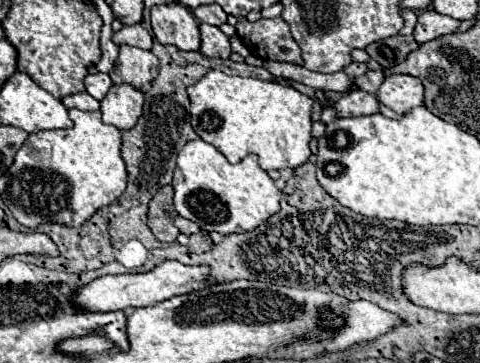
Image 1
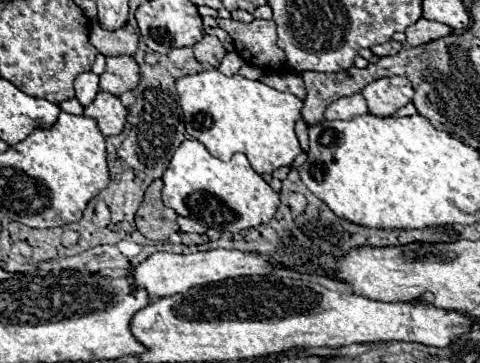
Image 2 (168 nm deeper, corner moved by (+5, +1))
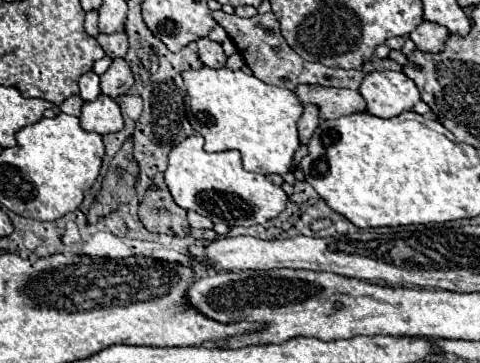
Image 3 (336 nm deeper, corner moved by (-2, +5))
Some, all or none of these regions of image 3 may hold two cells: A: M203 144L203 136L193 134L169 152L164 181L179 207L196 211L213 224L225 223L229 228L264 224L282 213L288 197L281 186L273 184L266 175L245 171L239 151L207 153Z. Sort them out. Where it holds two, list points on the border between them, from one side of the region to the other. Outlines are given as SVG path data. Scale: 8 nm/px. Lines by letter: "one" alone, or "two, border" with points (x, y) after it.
A: one

